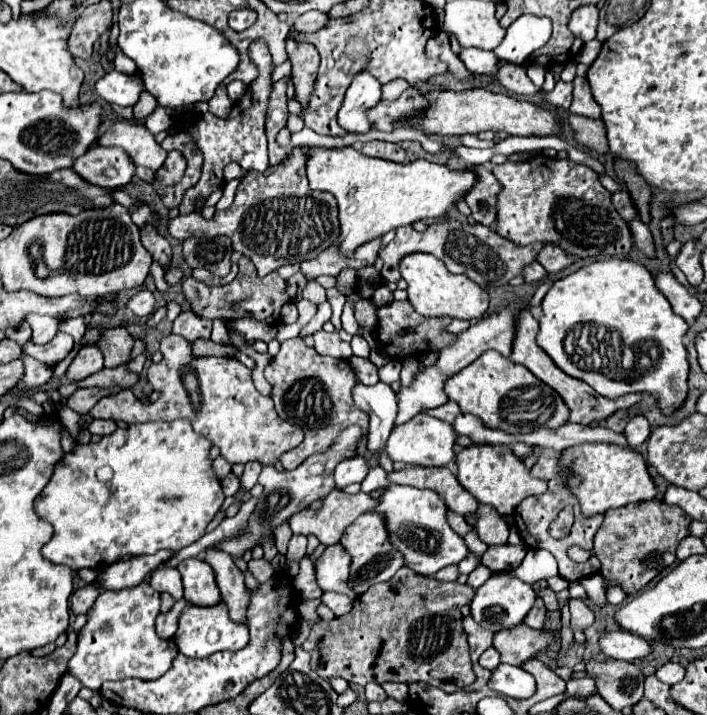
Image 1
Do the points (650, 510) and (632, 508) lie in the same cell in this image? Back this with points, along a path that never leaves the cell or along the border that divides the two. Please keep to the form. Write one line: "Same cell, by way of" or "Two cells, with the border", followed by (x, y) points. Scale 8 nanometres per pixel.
Same cell, by way of (641, 514)

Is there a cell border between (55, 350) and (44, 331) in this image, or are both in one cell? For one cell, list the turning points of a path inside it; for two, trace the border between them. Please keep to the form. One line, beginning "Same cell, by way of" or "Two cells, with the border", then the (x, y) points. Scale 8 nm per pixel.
Two cells, with the border (31, 338), (35, 343), (47, 344), (48, 342), (51, 342), (51, 339), (55, 337), (57, 331), (59, 330)

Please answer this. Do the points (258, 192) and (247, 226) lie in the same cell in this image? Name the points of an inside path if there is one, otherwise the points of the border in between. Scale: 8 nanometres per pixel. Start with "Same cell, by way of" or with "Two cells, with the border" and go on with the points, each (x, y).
Same cell, by way of (255, 209)

